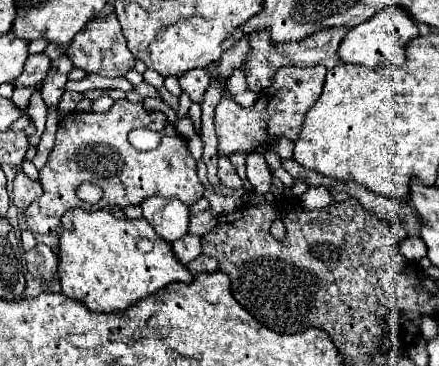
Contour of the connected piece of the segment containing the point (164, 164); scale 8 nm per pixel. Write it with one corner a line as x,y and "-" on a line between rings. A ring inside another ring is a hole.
117,99
115,105
105,113
81,113
73,111
59,121
55,147
49,155
47,165
41,169
41,185
43,195
33,201
25,209
25,221
33,233
53,233
61,227
61,217
75,207
85,211
105,209
105,207
119,207
125,209
129,205
141,205
143,199
161,195
161,197
177,197
185,205
197,203
205,187
197,177
195,159
187,151
187,141
179,135
169,137
163,135
161,145
153,151
137,151
129,141
127,133
139,127
157,129
155,113
159,111
145,111
141,103
131,103
129,99
-
91,181
103,189
103,197
99,203
83,203
77,199
75,191
81,183

